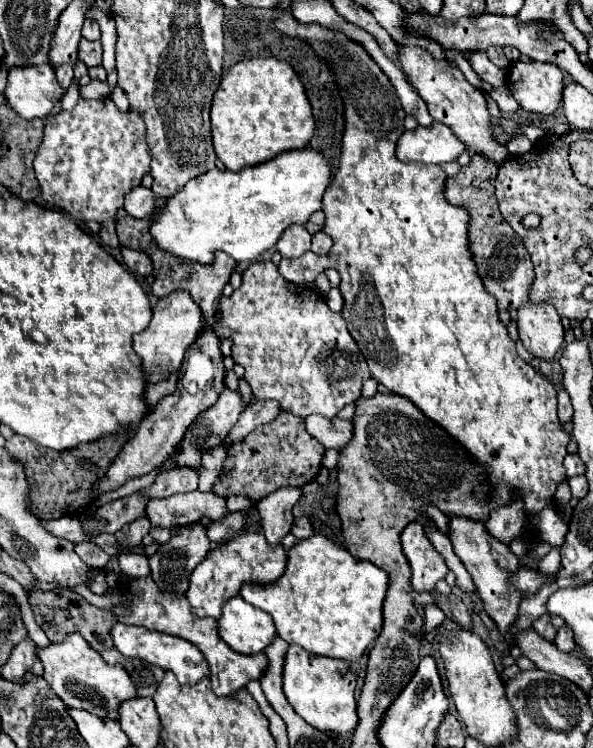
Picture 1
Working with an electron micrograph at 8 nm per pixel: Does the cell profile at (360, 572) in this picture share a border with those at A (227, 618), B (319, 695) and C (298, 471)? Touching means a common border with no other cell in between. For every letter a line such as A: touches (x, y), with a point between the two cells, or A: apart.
A: touches (262, 611)
B: touches (318, 654)
C: apart

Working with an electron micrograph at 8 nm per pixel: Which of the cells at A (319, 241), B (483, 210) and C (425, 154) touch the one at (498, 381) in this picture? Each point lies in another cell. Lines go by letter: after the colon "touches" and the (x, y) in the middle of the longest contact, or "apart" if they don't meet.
A: touches (330, 237)
B: touches (467, 244)
C: touches (410, 162)

